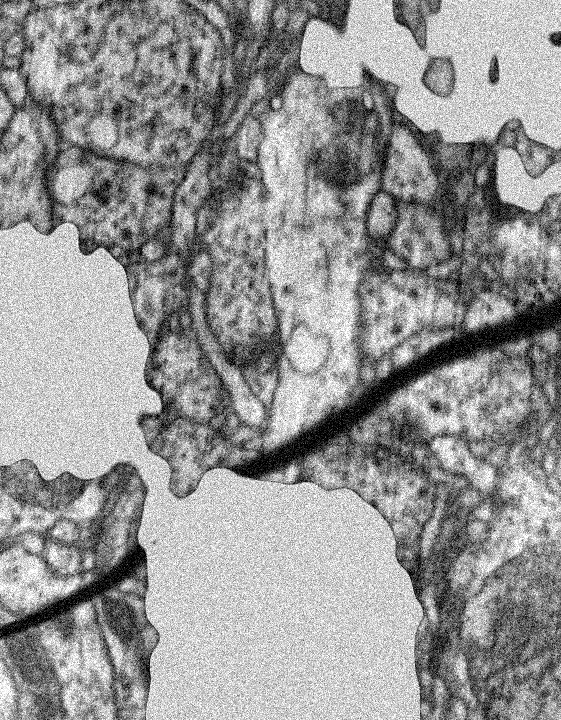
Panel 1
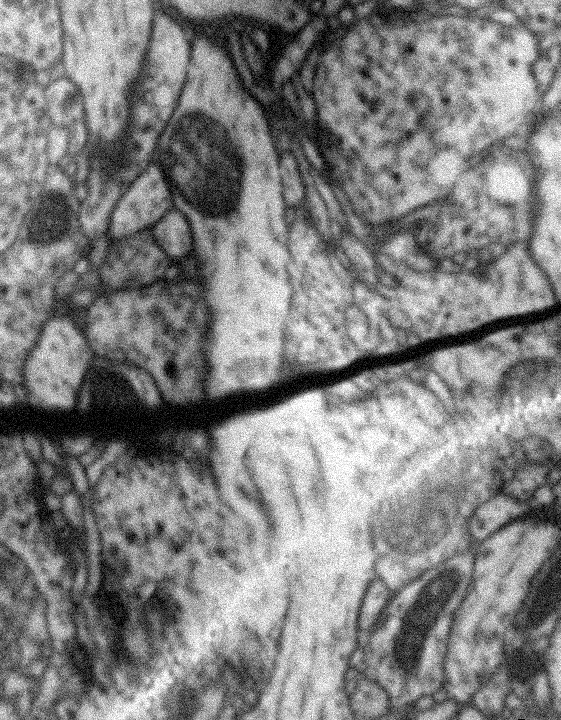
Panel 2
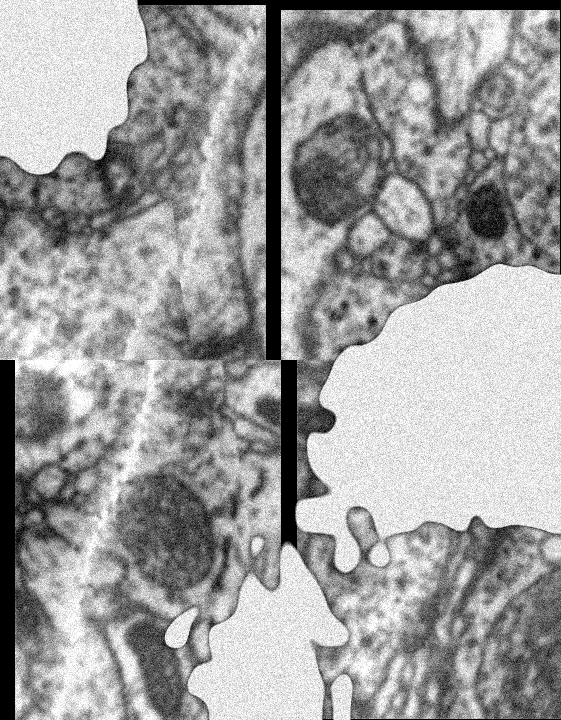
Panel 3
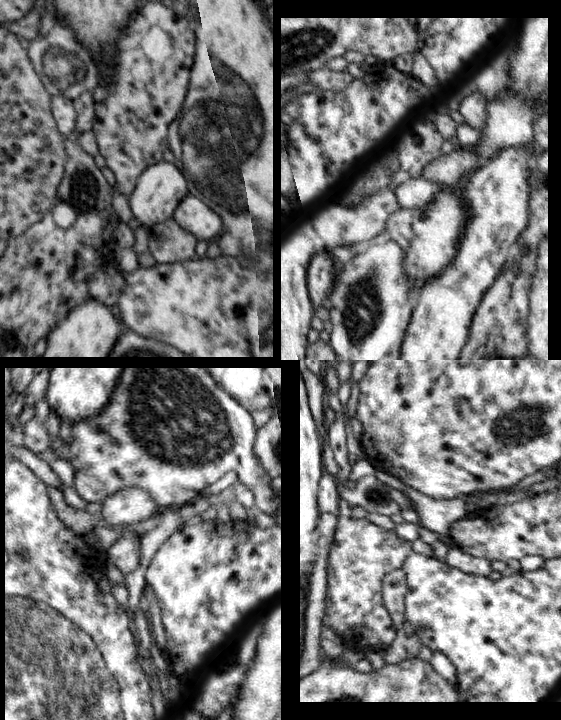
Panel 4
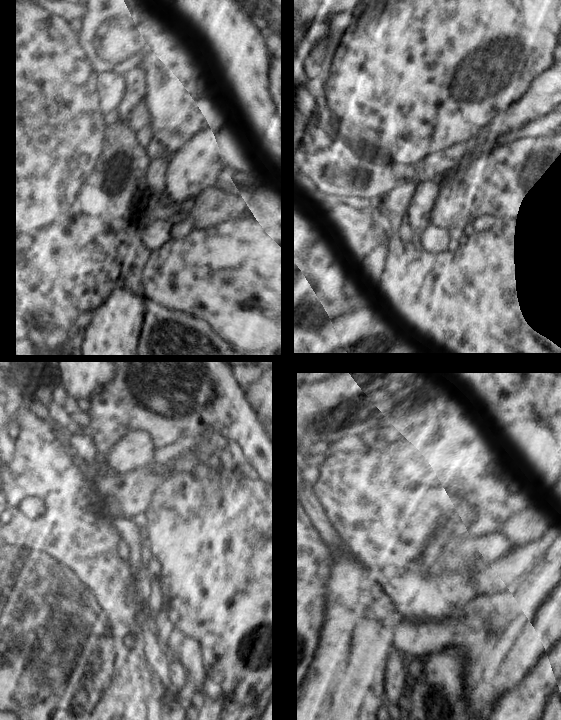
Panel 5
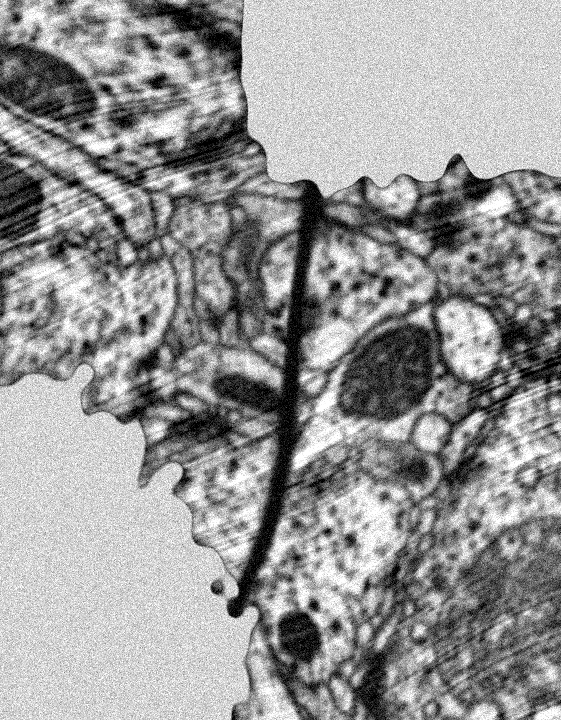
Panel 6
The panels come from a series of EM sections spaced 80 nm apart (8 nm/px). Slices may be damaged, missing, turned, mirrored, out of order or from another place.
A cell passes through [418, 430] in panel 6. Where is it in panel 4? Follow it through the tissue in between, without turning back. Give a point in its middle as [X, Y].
[130, 507]

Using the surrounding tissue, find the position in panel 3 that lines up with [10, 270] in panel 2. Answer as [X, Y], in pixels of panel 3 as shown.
[518, 260]

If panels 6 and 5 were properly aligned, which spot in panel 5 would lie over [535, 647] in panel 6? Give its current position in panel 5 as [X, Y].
[19, 658]

